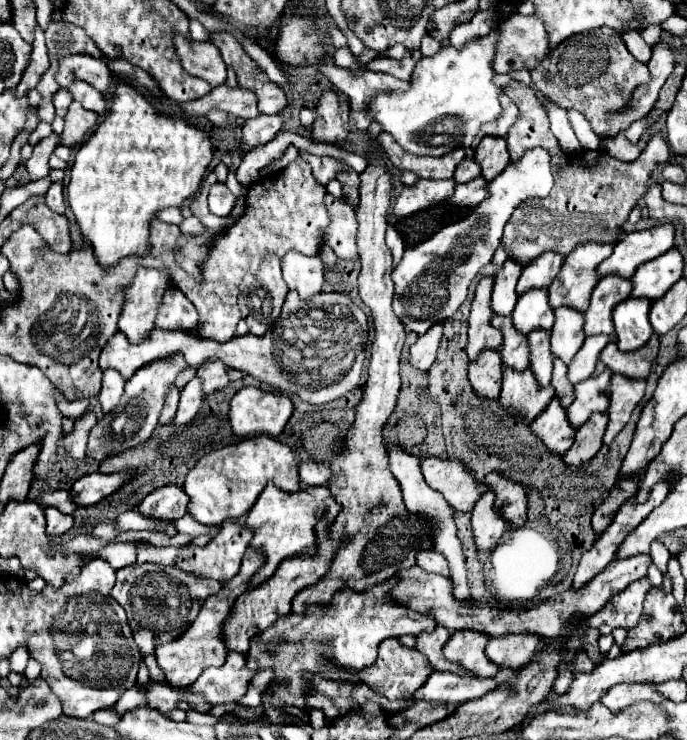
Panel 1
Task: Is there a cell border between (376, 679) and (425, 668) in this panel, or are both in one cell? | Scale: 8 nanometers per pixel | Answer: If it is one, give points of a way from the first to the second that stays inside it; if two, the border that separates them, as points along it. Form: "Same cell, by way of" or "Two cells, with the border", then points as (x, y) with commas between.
Same cell, by way of (395, 677), (408, 681)

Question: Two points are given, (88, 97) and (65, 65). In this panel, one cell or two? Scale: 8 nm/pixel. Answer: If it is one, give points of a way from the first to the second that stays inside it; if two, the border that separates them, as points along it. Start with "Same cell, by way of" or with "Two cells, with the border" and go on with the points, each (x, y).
Two cells, with the border (69, 89), (69, 87), (72, 85), (72, 82), (84, 81), (94, 86), (96, 90), (99, 90), (101, 93), (103, 93)

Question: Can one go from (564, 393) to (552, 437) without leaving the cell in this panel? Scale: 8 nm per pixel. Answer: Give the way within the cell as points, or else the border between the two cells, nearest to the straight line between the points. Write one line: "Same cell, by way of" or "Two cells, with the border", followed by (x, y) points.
Two cells, with the border (555, 397), (560, 401), (562, 408), (566, 409)

